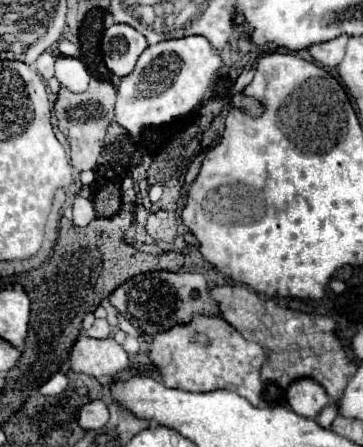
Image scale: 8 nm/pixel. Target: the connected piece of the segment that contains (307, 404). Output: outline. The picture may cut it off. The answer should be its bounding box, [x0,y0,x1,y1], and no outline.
[285,378,329,418]

